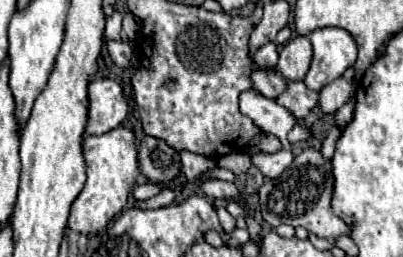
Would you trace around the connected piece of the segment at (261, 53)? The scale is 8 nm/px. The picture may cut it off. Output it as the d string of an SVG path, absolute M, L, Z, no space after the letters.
M267 43L265 47L261 47L257 53L255 53L255 63L261 67L261 69L271 69L277 65L277 47L275 43Z

